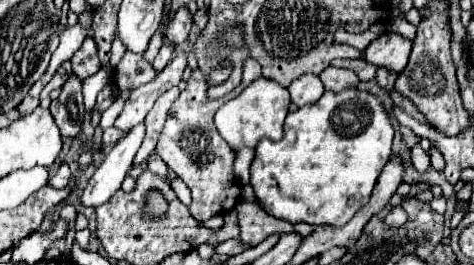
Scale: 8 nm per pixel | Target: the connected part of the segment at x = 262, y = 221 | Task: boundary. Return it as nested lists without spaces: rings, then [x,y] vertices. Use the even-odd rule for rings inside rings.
[[[240,199],[236,205],[238,211],[240,240],[243,244],[254,247],[264,241],[270,233],[276,231],[284,231],[284,233],[292,233],[292,225],[288,221],[276,219],[272,215],[268,215],[266,211],[262,211],[256,203],[250,203],[246,199]]]

